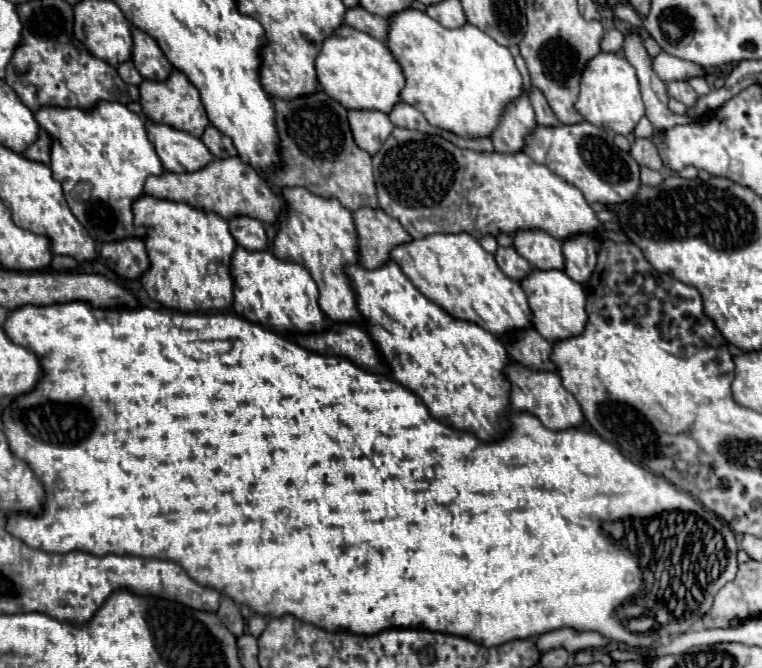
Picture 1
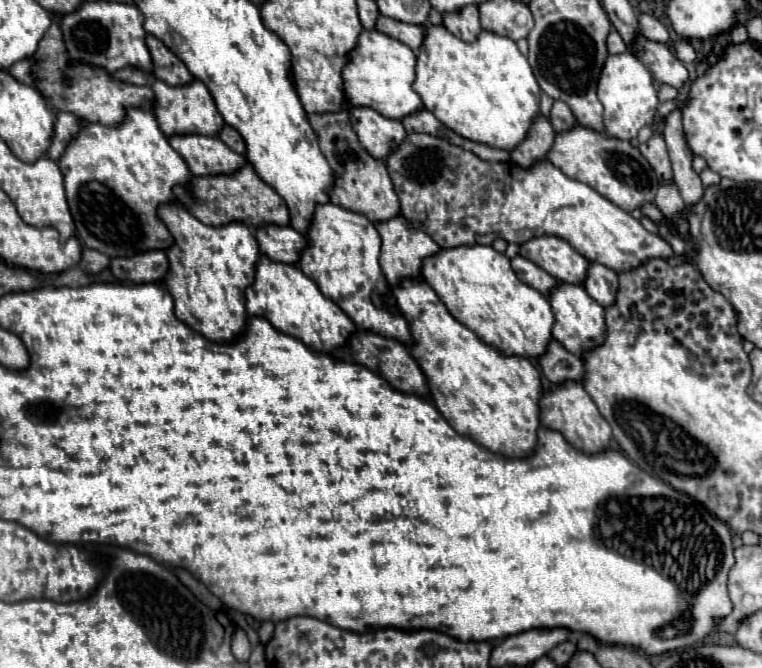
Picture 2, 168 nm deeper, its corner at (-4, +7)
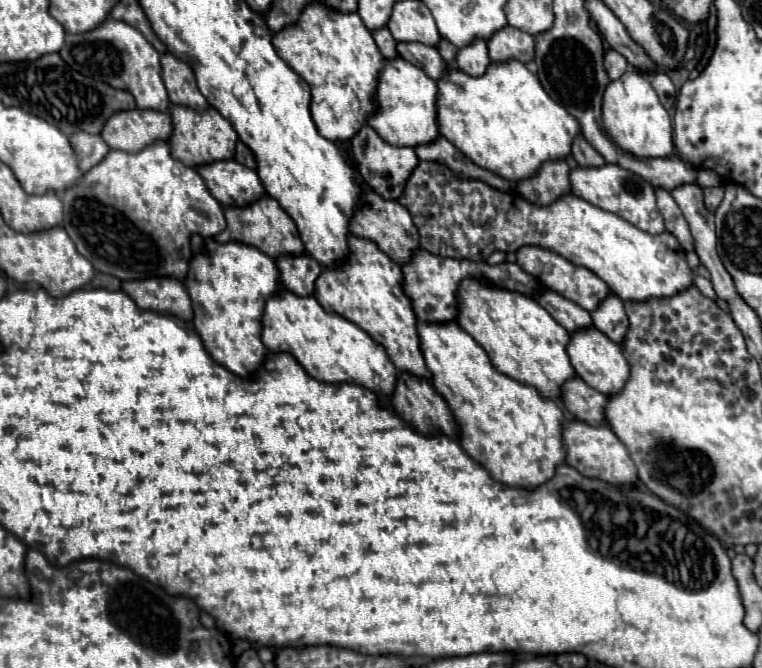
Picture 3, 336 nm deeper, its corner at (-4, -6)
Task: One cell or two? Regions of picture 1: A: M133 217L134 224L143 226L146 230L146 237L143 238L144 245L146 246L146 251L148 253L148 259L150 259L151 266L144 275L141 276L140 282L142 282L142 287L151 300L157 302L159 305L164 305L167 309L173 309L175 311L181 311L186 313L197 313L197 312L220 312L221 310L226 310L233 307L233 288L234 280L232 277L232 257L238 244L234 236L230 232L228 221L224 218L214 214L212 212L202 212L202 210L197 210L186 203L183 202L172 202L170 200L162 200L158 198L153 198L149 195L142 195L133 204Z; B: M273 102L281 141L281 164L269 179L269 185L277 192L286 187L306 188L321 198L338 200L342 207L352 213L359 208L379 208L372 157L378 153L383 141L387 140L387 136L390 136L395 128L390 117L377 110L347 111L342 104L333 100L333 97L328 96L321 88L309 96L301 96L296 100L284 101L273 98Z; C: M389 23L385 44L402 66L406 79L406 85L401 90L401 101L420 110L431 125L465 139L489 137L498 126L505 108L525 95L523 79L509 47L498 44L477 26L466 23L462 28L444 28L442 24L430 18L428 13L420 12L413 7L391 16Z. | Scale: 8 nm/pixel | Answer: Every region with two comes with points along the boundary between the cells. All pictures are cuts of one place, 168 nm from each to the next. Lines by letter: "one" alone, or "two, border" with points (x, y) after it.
A: one
B: two, border (347, 111), (346, 119), (353, 140), (371, 157)
C: one

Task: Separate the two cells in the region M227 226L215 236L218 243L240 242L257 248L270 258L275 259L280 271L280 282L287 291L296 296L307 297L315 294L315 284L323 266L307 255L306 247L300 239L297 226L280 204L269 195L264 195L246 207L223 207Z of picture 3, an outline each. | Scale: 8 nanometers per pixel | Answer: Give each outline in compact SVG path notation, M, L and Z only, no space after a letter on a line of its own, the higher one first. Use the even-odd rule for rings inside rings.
M264 195L256 202L246 207L223 207L227 226L220 234L215 236L218 243L240 242L246 246L257 248L270 258L275 259L279 256L301 256L307 255L306 247L300 239L297 226L292 218L280 204L269 195Z
M284 255L275 258L280 271L280 282L287 291L296 296L307 297L315 294L315 284L323 266L309 255Z

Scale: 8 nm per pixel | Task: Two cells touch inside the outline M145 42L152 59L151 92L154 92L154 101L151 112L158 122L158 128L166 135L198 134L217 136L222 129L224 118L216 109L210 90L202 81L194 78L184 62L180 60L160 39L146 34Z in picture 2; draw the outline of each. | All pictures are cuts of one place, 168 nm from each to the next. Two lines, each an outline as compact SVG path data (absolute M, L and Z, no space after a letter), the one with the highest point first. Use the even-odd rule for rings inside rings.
M146 34L145 42L152 59L152 79L159 79L170 86L184 85L194 80L194 76L190 74L184 62L160 39Z
M194 78L191 83L178 86L170 86L159 79L152 79L151 92L154 92L154 101L151 104L151 112L158 122L158 128L166 135L198 134L217 136L222 129L224 118L216 109L210 90L202 81Z

